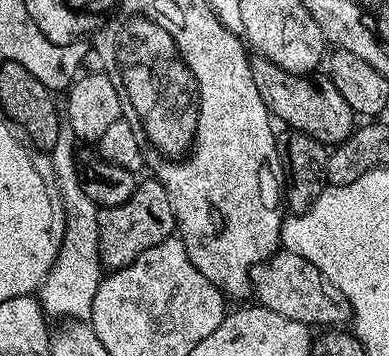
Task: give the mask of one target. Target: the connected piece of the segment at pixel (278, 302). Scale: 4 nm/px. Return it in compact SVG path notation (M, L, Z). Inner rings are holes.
M288 249L254 269L251 291L255 299L257 295L256 302L271 313L279 313L279 317L287 317L291 321L308 323L313 329L333 329L336 323L348 324L351 319L349 303L341 296L339 289L335 289L335 285L331 285L327 277L323 277L323 273L311 265L311 261Z

